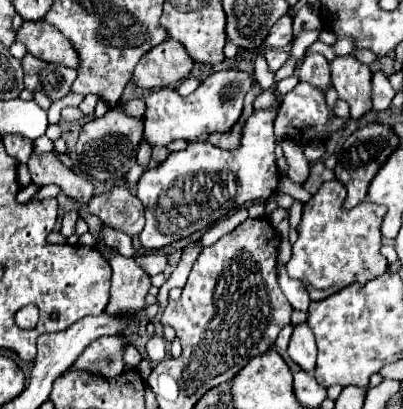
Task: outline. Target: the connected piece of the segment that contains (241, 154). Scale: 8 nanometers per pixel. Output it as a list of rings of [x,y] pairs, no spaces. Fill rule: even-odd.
[[[322,26],[318,30],[302,30],[294,38],[290,58],[274,74],[274,106],[266,110],[254,110],[248,116],[242,128],[240,146],[236,150],[222,150],[210,142],[188,142],[184,150],[172,152],[160,166],[142,174],[142,178],[138,180],[136,196],[146,208],[146,226],[140,234],[140,242],[146,250],[160,250],[180,238],[188,238],[194,232],[212,226],[234,208],[254,200],[268,200],[274,194],[280,180],[280,170],[274,156],[276,136],[272,132],[272,126],[282,104],[282,98],[276,92],[276,84],[296,72],[298,62],[304,58],[308,46],[318,40],[322,30],[328,30],[328,26]]]

